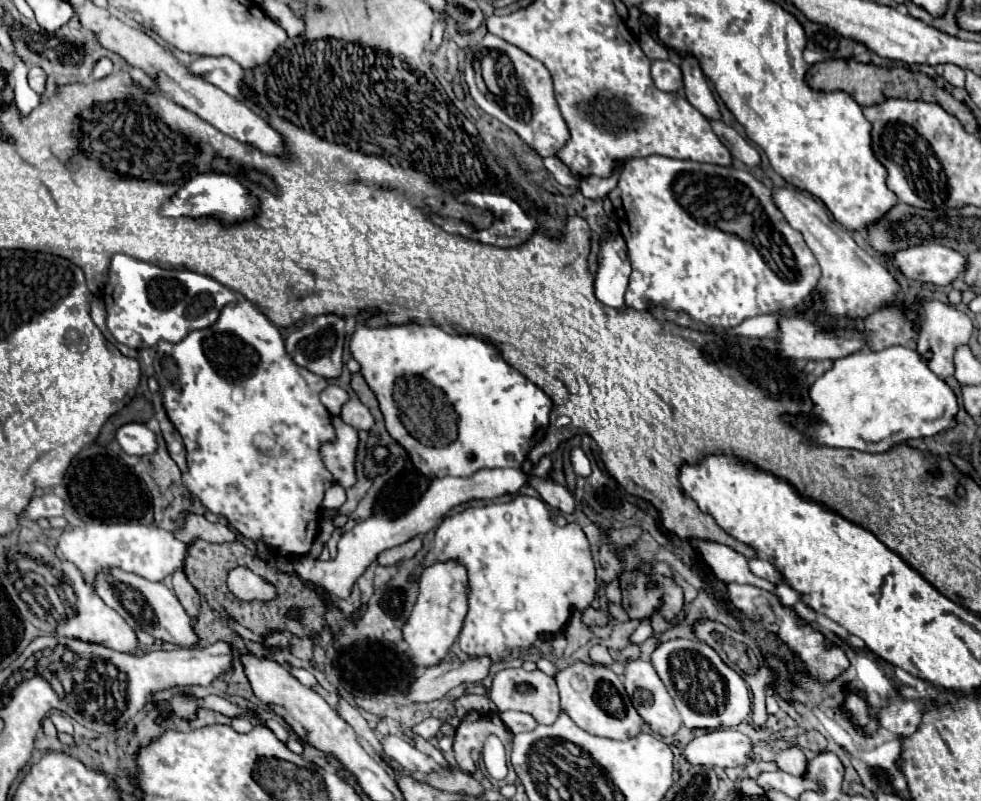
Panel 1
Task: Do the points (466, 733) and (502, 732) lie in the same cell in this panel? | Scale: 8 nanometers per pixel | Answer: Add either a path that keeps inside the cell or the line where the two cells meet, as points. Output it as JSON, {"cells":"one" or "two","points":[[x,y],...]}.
{"cells":"one","points":[[499,729]]}

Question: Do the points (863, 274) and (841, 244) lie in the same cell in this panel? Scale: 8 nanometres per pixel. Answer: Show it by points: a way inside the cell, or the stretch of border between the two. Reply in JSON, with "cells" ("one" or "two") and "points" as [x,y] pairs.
{"cells":"one","points":[[847,261]]}

